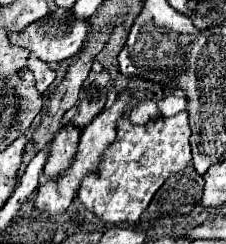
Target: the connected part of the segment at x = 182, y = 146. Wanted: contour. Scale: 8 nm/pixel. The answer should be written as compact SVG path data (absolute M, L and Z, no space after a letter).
M180 111L174 117L160 117L160 119L148 121L144 125L132 125L130 119L124 115L116 123L116 139L112 141L110 147L104 149L96 173L90 171L82 179L82 185L78 189L78 199L84 203L84 207L88 211L92 211L102 221L108 221L114 225L116 223L136 223L140 219L140 215L144 213L144 209L148 207L148 203L152 201L154 193L162 187L162 183L170 175L186 169L190 165L190 161L192 161L190 127L188 127L188 113L186 111Z

